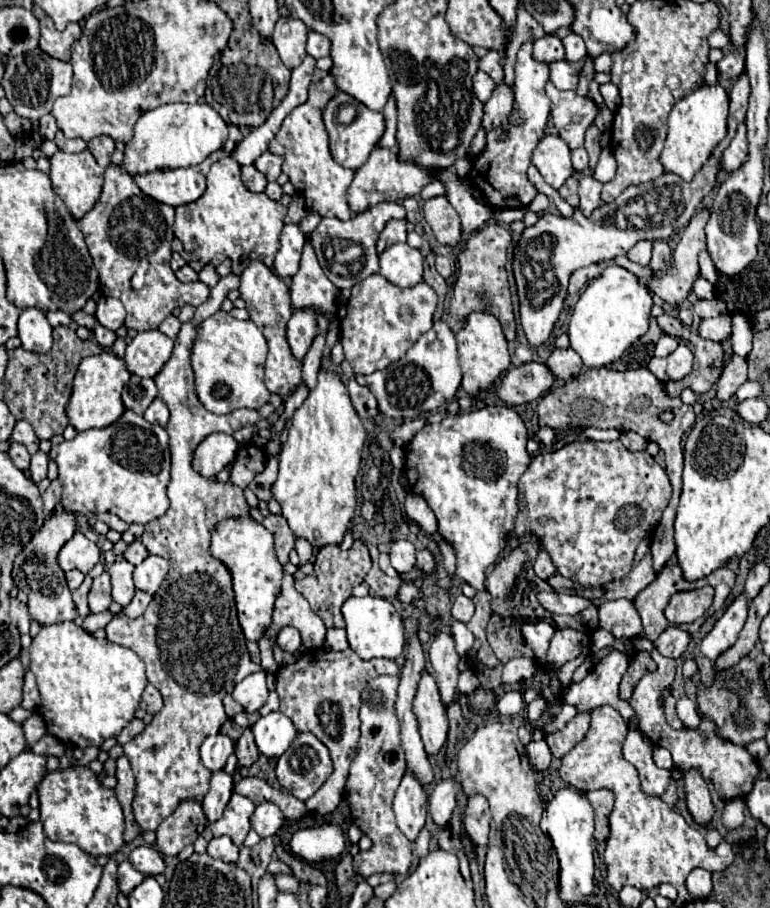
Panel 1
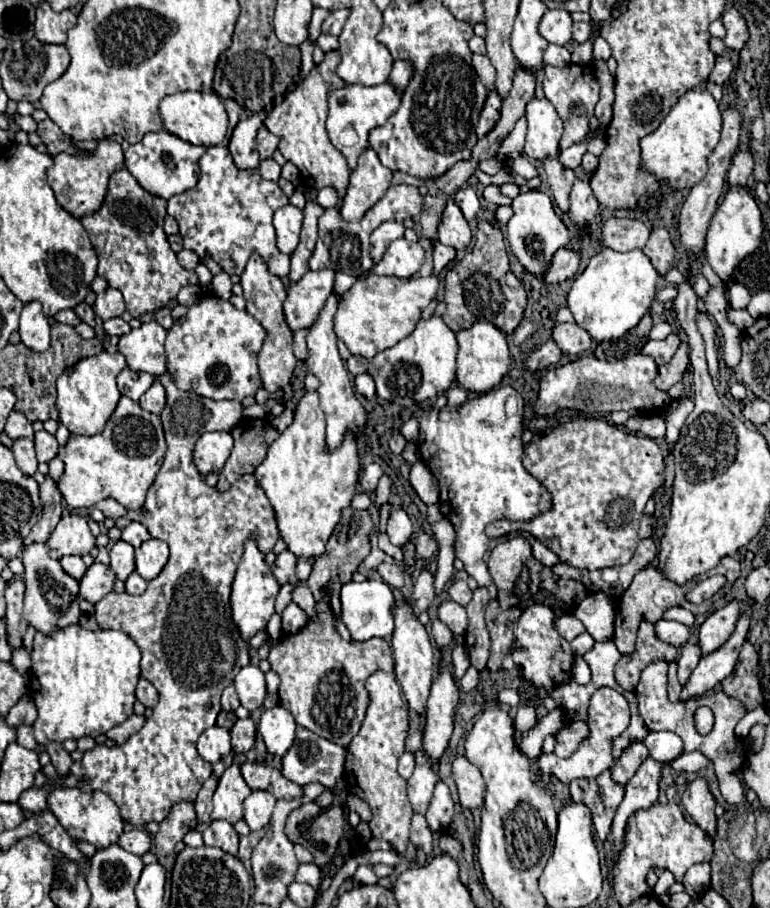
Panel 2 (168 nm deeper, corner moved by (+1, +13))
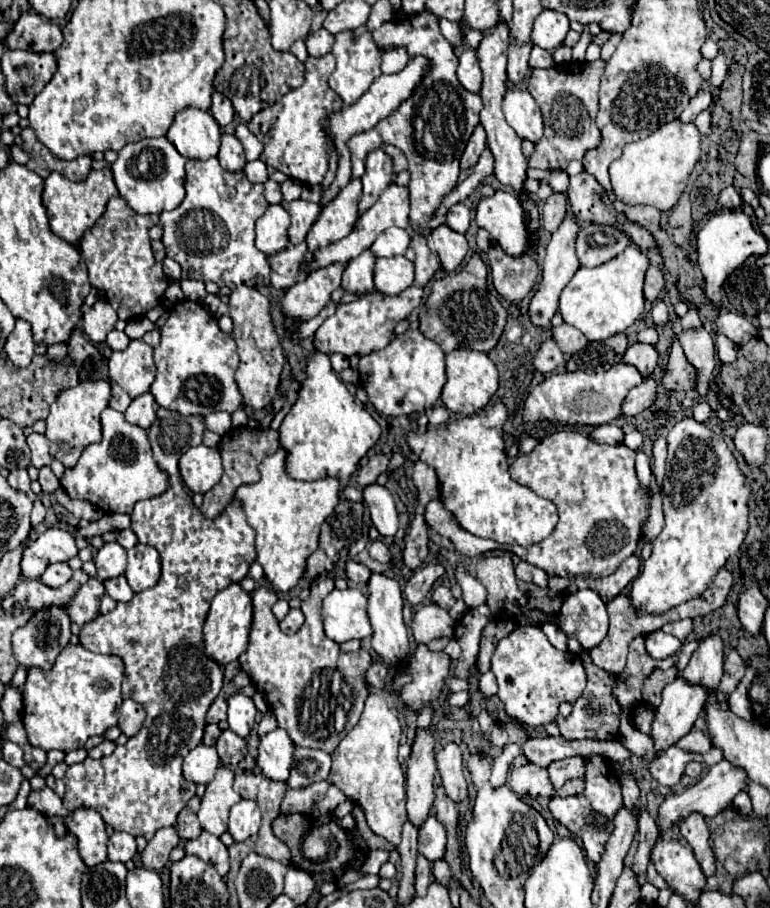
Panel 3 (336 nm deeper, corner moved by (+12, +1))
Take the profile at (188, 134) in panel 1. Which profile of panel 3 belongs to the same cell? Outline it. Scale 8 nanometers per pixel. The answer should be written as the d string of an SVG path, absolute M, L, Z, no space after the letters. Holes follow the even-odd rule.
M186 108L178 112L166 136L184 158L208 160L216 156L220 148L218 122L210 112L198 108Z

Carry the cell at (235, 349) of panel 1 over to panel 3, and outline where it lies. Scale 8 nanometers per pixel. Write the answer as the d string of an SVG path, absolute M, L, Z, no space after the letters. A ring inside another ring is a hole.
M182 300L172 306L170 316L166 324L160 328L162 342L154 348L154 364L158 368L156 380L150 386L150 392L154 394L158 406L166 410L174 410L182 416L194 414L194 416L208 416L212 412L234 412L242 406L242 396L238 392L238 384L234 380L234 372L238 368L238 350L234 344L234 338L230 334L224 334L218 328L218 322L210 312L200 304L192 300Z

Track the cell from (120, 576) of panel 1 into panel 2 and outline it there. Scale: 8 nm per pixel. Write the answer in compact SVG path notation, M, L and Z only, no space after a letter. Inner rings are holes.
M119 540L113 544L113 548L109 550L111 556L111 570L115 572L117 580L125 582L129 578L131 572L135 572L135 556L133 556L133 546Z

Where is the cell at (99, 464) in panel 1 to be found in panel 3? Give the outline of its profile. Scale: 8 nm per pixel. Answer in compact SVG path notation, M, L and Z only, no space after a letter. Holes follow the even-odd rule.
M110 406L102 412L102 440L84 448L78 464L68 468L62 478L62 488L70 498L86 500L104 512L124 514L130 514L136 502L164 494L168 486L170 478L154 460L146 430L128 424L124 414Z

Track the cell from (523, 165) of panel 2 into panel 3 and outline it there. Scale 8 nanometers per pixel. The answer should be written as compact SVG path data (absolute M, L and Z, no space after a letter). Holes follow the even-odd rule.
M554 170L552 176L546 180L546 184L550 184L554 192L566 192L566 188L568 188L568 174L564 170Z

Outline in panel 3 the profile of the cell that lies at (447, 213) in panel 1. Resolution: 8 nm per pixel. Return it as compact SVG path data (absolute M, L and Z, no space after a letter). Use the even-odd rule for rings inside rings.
M440 224L430 236L428 236L428 246L434 254L438 254L442 268L446 272L458 270L462 264L466 252L468 252L468 242L464 234L458 234L450 230L446 224Z

